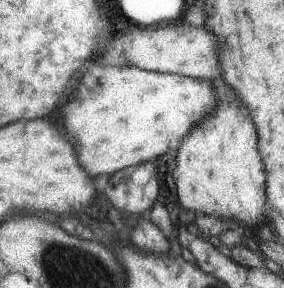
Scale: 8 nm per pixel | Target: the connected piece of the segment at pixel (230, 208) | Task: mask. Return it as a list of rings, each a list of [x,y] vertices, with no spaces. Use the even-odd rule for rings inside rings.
[[[223,76],[220,80],[212,80],[215,90],[219,94],[219,104],[203,120],[198,122],[195,129],[183,140],[177,158],[177,168],[174,179],[184,208],[193,212],[219,216],[222,220],[231,218],[236,220],[239,230],[255,236],[267,233],[268,221],[268,178],[266,178],[266,164],[260,152],[260,130],[252,116],[248,104],[242,102],[236,89],[230,86]]]

